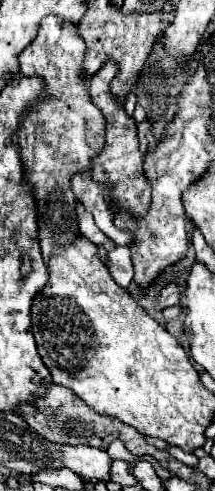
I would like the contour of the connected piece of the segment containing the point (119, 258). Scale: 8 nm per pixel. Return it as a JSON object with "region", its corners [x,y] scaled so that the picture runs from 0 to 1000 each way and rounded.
{"region":[[[540,501],[530,509],[502,513],[502,546],[521,566],[567,582],[595,587],[595,578],[623,566],[623,542],[614,542],[614,517],[605,501]]]}

